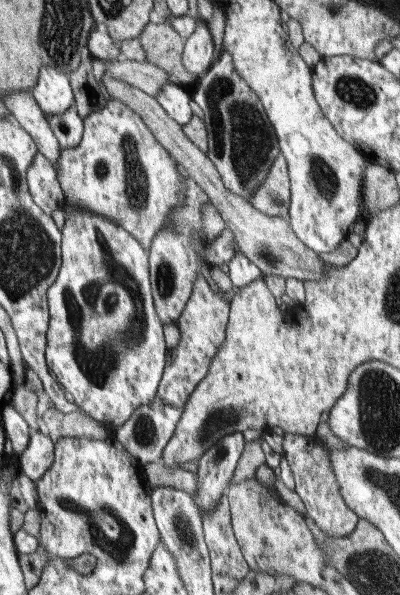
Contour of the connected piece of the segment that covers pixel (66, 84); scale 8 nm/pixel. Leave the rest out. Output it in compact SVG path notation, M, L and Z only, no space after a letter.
M51 67L40 69L38 82L33 87L33 96L45 116L62 114L75 104L69 75Z

